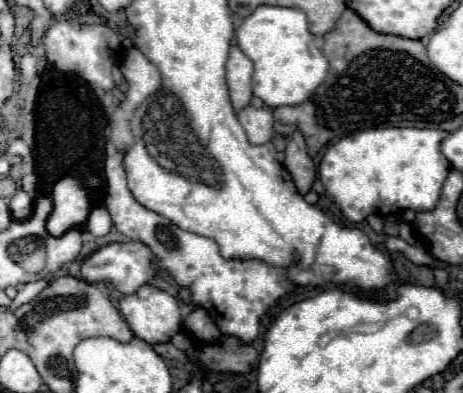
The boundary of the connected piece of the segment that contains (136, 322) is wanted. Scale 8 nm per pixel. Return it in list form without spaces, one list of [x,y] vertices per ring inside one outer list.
[[[145,285],[137,293],[123,297],[119,301],[119,309],[121,309],[121,315],[125,317],[127,325],[131,327],[133,335],[147,341],[149,345],[167,343],[175,333],[181,331],[181,315],[179,315],[177,299],[171,297],[167,291],[161,291],[153,285]]]

